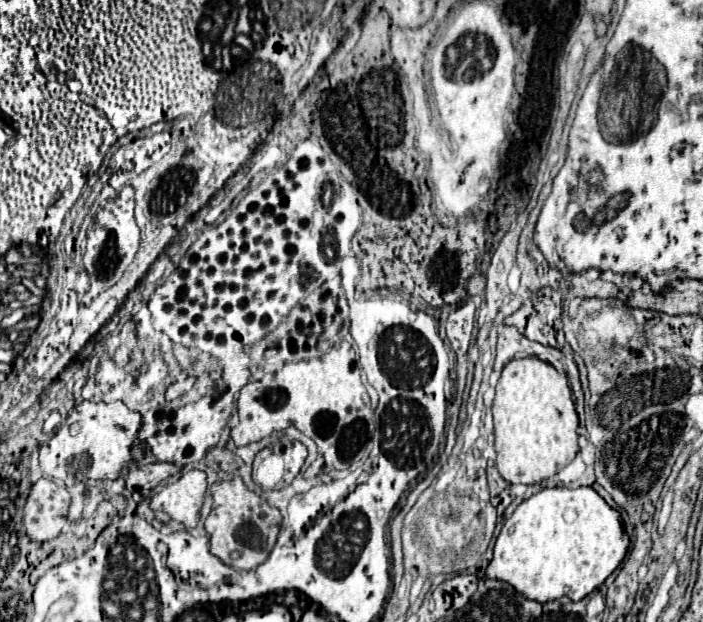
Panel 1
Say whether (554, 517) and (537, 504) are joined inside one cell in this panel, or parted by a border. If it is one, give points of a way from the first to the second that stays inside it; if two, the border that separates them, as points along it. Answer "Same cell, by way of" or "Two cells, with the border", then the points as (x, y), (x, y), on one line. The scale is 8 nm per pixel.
Same cell, by way of (548, 506)

